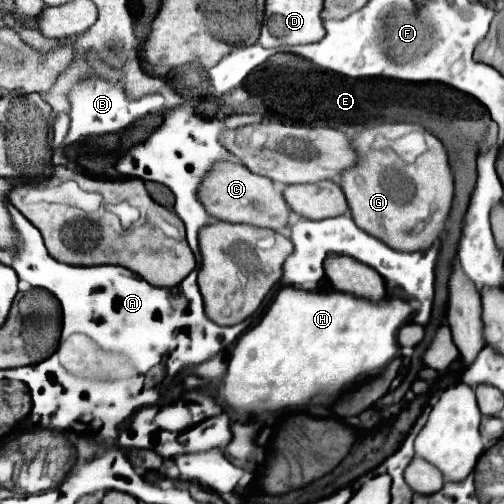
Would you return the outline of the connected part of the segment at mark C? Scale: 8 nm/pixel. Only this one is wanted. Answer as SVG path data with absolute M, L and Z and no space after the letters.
M216 162L216 166L212 168L212 174L208 174L208 178L204 178L204 186L200 186L200 200L204 200L206 210L218 220L252 224L252 226L270 228L276 232L278 230L284 232L288 228L288 218L292 214L292 210L284 202L282 190L278 196L278 188L270 178L252 174L240 162Z

